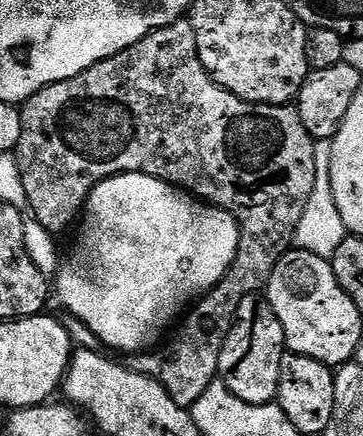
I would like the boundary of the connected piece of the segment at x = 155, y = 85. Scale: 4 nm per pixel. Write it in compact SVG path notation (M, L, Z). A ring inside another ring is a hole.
M183 18L164 26L160 30L148 33L144 38L140 38L140 42L120 50L120 54L96 62L88 70L76 74L76 78L68 78L64 82L56 82L49 84L46 88L41 88L36 95L31 96L21 105L20 111L22 113L22 133L16 149L16 159L20 178L24 182L24 194L28 194L28 202L32 206L40 226L47 228L51 234L59 234L58 232L64 231L74 219L75 223L83 215L86 199L90 196L90 191L99 182L110 180L114 176L124 176L128 172L139 172L145 176L162 180L165 184L173 184L174 187L181 188L182 191L190 193L191 196L197 196L199 200L232 214L232 218L238 224L238 249L232 266L224 274L224 278L220 278L220 282L215 288L201 297L185 313L185 316L187 315L186 321L184 321L184 316L181 323L177 325L177 328L179 328L178 333L174 336L174 341L171 344L163 343L157 350L143 350L131 355L128 360L128 366L133 372L139 372L156 382L160 382L160 386L164 386L164 390L168 390L170 397L181 408L187 410L193 408L194 403L204 394L204 390L208 390L208 386L215 383L218 376L220 350L224 350L224 342L232 330L234 319L240 310L240 302L244 302L244 298L261 293L265 289L266 284L272 278L272 270L276 270L276 262L280 262L280 258L285 252L291 251L296 226L300 226L300 218L304 215L304 206L308 206L308 198L312 198L312 186L316 186L316 154L314 153L316 141L310 137L308 130L304 130L304 122L300 122L297 107L280 104L253 104L247 100L241 100L239 96L228 90L224 90L224 86L217 84L204 70L204 66L198 57L196 30L191 26L189 19Z

